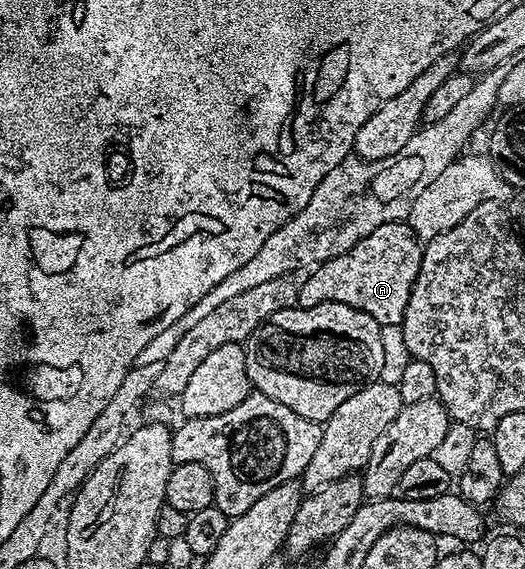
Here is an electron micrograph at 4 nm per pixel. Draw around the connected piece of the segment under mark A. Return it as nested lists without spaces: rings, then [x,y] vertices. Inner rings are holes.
[[[399,221],[380,225],[380,229],[372,229],[368,237],[364,237],[355,247],[348,249],[346,254],[337,255],[317,264],[307,274],[311,275],[306,280],[301,280],[298,288],[298,306],[315,307],[321,303],[343,303],[368,313],[368,317],[375,319],[379,327],[399,325],[408,309],[408,297],[412,293],[412,285],[420,273],[423,250],[423,244],[408,222]]]

